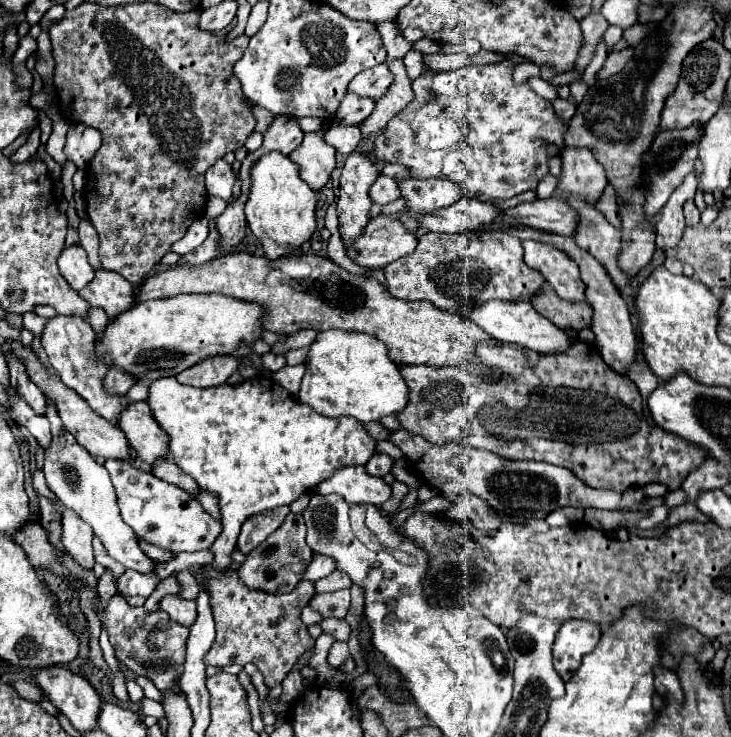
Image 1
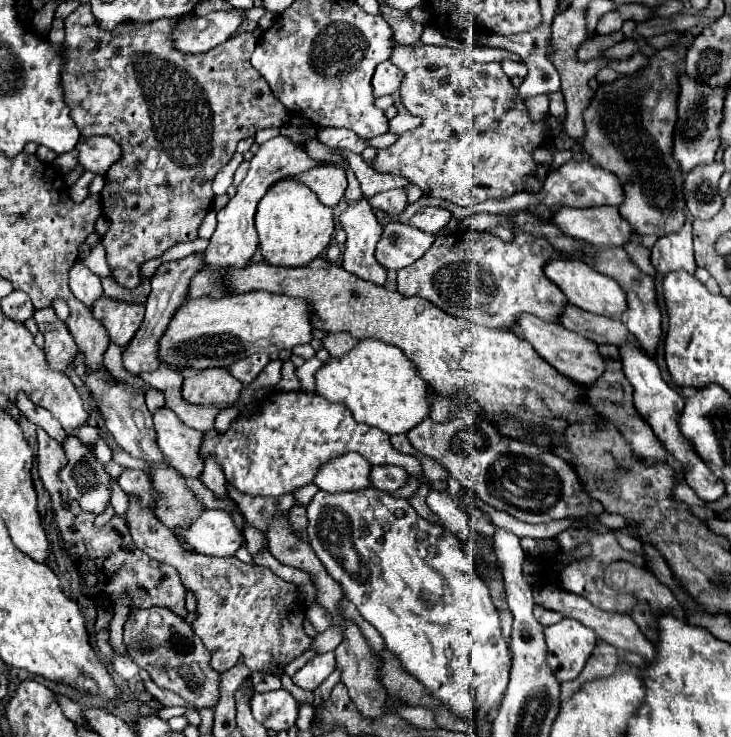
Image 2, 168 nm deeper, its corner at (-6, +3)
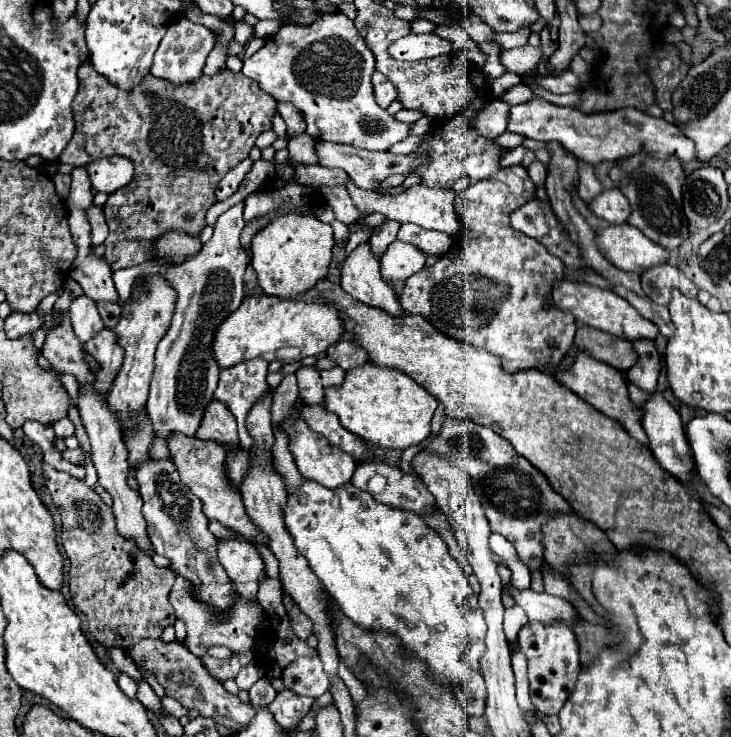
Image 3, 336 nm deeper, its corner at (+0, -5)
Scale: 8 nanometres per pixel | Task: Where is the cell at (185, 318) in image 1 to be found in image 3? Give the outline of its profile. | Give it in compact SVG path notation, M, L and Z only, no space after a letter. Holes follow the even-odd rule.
M246 296L242 306L228 316L216 330L212 350L220 368L234 366L248 358L264 358L266 362L280 360L300 362L306 356L326 352L344 334L342 318L332 304L308 304L302 300L282 300L276 296Z

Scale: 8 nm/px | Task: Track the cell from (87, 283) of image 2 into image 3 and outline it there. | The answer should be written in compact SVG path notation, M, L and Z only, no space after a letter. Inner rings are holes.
M86 296L72 300L70 320L72 320L74 334L80 338L82 344L88 342L88 338L94 338L94 334L98 334L104 328L104 322L96 310L96 302Z

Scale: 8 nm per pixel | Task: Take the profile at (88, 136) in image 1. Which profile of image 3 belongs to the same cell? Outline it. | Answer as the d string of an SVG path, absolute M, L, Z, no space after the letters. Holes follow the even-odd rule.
M124 156L94 160L92 164L86 166L86 170L90 174L94 190L106 192L106 194L112 194L112 192L128 186L128 182L132 182L132 178L134 178L132 160L128 160Z

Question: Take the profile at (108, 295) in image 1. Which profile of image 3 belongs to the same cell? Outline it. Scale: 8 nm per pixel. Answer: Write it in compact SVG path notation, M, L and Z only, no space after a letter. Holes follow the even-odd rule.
M104 328L90 342L86 342L86 352L92 354L100 364L100 370L96 372L96 392L100 396L106 396L114 382L114 376L122 366L124 352L118 346L118 340L114 338L114 332L110 328Z

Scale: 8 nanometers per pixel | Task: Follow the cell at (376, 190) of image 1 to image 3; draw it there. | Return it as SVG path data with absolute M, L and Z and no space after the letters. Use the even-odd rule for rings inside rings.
M388 220L386 224L374 228L374 234L372 234L370 242L368 242L368 244L370 244L370 250L372 250L374 256L380 258L380 256L384 254L384 250L396 240L398 228L400 228L400 224L398 224L398 222L392 222L392 220Z

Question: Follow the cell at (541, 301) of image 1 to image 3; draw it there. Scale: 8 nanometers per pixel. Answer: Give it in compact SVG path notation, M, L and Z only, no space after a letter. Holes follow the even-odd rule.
M582 326L576 332L574 346L582 348L592 358L602 360L622 372L630 370L636 364L636 350L632 346L632 342L626 342L626 340L616 338L612 334L600 332L596 328Z

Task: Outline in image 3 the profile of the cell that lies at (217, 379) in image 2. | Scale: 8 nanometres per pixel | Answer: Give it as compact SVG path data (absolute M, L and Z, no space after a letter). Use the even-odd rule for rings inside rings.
M218 400L210 402L210 406L206 408L204 420L202 420L196 436L200 440L212 440L218 444L226 444L226 446L230 446L230 450L240 448L236 418L232 418L232 412Z

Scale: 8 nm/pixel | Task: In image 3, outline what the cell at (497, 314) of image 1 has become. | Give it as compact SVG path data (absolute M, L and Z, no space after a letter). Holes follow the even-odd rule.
M580 350L576 354L576 364L572 364L572 370L558 374L556 380L562 382L566 388L570 388L580 398L584 398L596 410L606 414L608 418L616 418L624 426L624 430L628 430L628 434L632 434L632 438L636 438L640 444L648 444L648 436L644 434L644 428L640 426L640 408L636 404L632 404L626 380L622 378L622 374L616 368L612 368Z

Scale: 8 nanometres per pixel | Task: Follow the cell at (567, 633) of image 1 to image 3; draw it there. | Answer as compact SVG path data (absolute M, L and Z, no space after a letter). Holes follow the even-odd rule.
M528 622L518 632L520 648L528 660L528 684L530 698L542 716L558 714L562 704L574 690L576 678L580 674L580 656L578 656L578 640L574 630L568 626L544 626L544 622Z

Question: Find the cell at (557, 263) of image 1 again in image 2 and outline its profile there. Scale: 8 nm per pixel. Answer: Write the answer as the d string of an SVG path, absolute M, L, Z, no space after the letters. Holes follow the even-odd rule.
M568 258L552 260L544 266L544 274L564 292L564 296L568 298L570 304L574 304L582 310L590 310L594 314L602 314L608 318L620 316L626 310L624 290L618 286L618 282L608 276L602 276L594 268L588 268L582 260L568 260Z

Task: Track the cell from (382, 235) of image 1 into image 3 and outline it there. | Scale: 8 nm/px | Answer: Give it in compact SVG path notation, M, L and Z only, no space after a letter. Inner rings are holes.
M396 240L392 246L388 246L380 264L382 264L380 270L382 270L384 280L388 280L388 282L408 280L412 274L416 274L424 268L426 256L420 248L406 244L402 240Z

